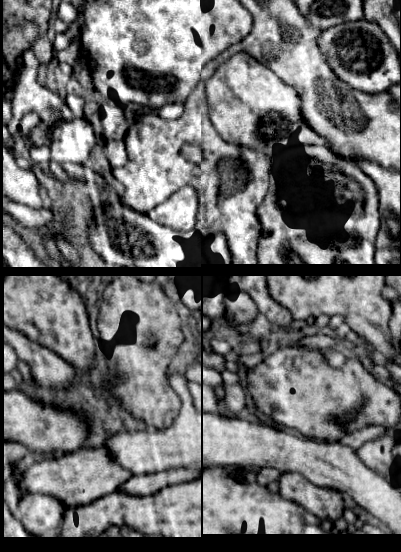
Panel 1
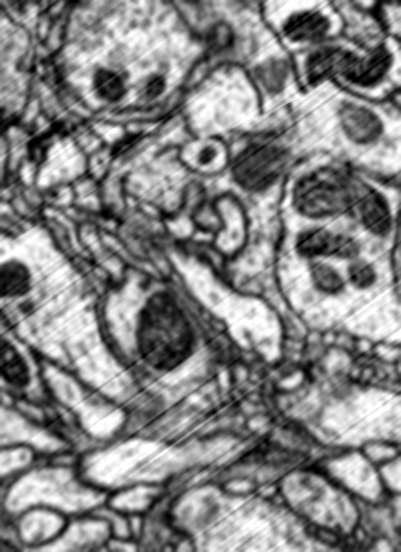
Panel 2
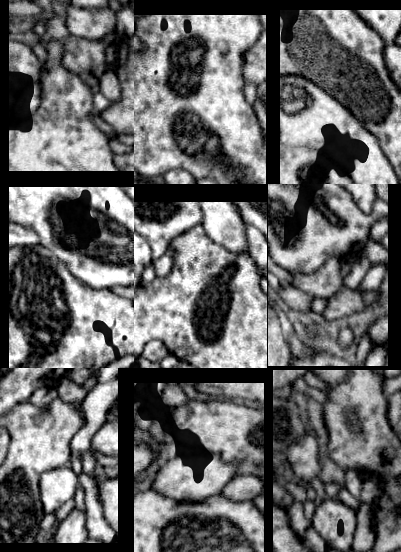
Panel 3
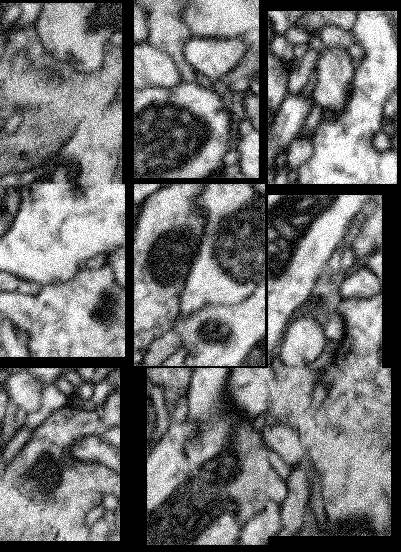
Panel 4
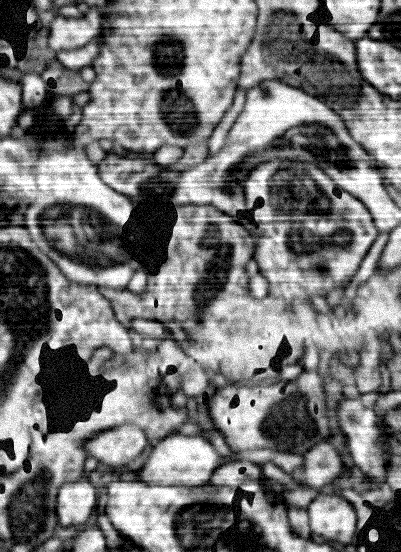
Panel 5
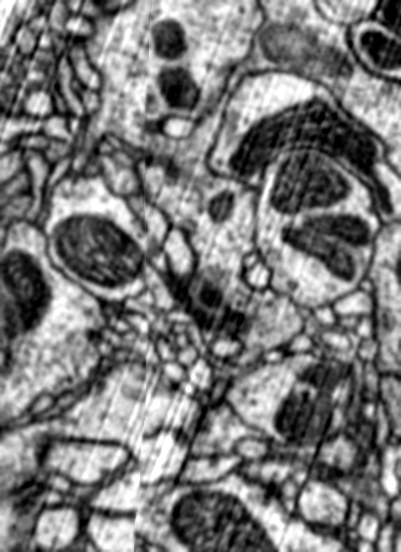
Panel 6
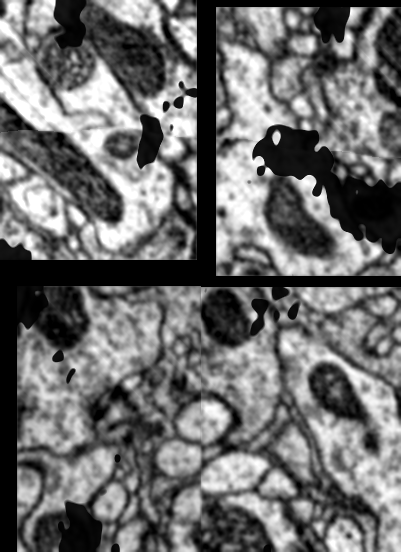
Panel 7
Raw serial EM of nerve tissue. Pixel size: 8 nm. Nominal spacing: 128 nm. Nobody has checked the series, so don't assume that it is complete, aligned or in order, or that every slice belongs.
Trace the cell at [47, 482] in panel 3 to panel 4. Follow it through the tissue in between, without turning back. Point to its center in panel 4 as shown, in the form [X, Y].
[289, 448]

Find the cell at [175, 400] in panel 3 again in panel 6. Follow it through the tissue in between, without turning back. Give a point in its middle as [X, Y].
[200, 374]

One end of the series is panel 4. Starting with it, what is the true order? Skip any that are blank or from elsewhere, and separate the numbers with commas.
4, 7, 3, 5, 6, 1, 2

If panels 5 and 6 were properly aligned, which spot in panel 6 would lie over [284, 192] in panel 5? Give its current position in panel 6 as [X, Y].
[292, 176]

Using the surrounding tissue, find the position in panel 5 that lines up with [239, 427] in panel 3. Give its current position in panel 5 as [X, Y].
[250, 411]

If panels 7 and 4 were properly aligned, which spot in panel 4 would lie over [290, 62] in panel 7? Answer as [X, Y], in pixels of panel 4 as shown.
[318, 85]

